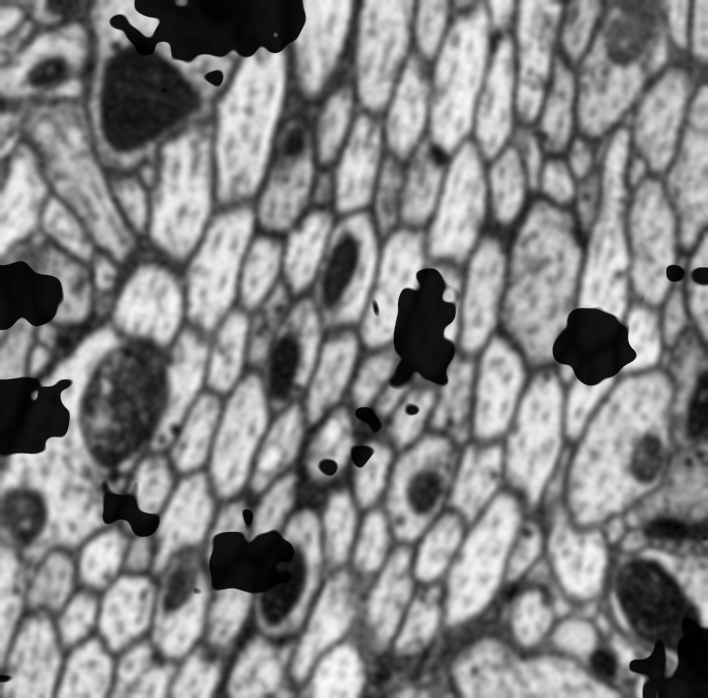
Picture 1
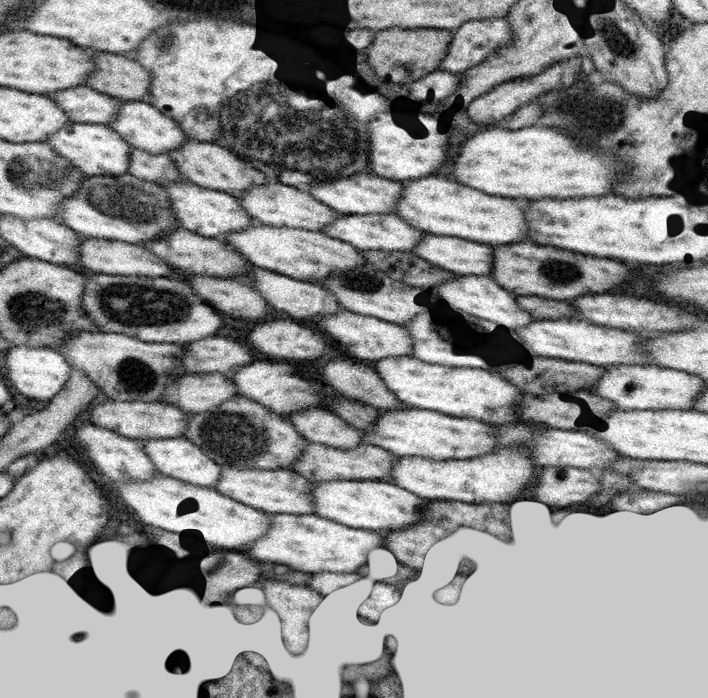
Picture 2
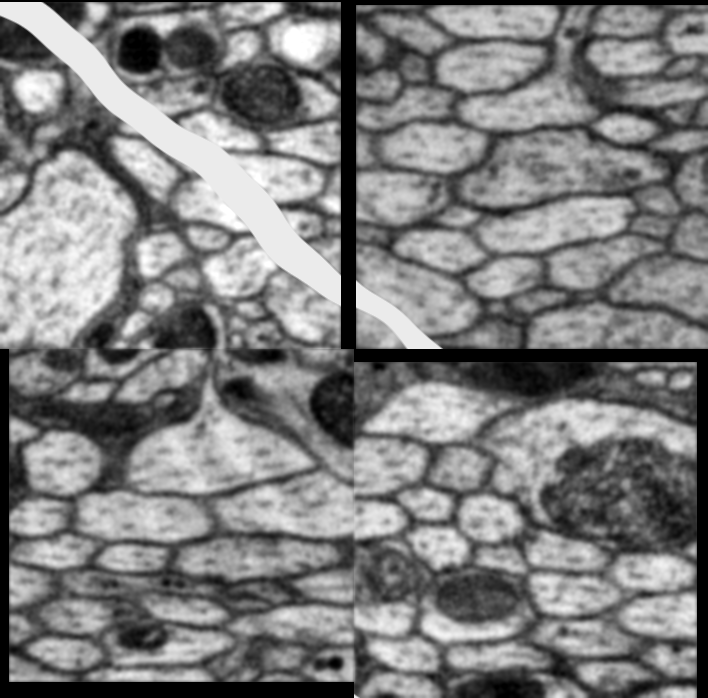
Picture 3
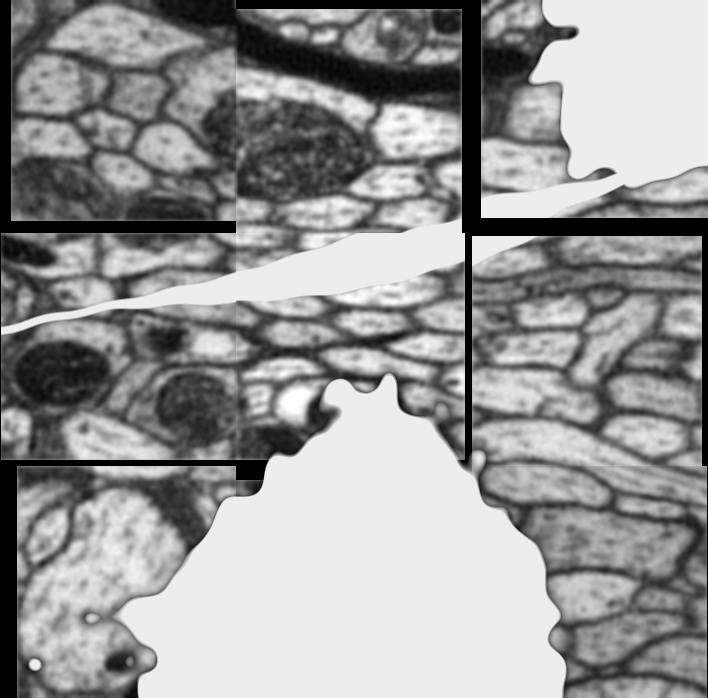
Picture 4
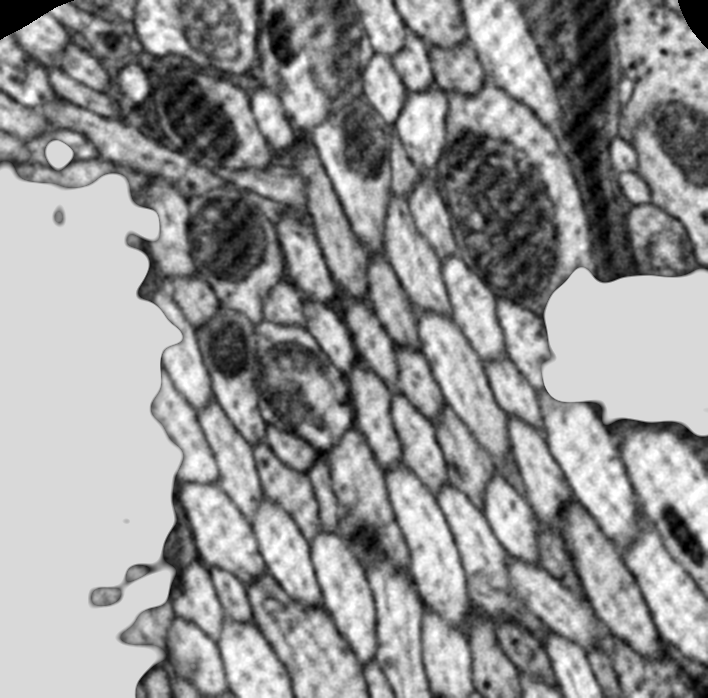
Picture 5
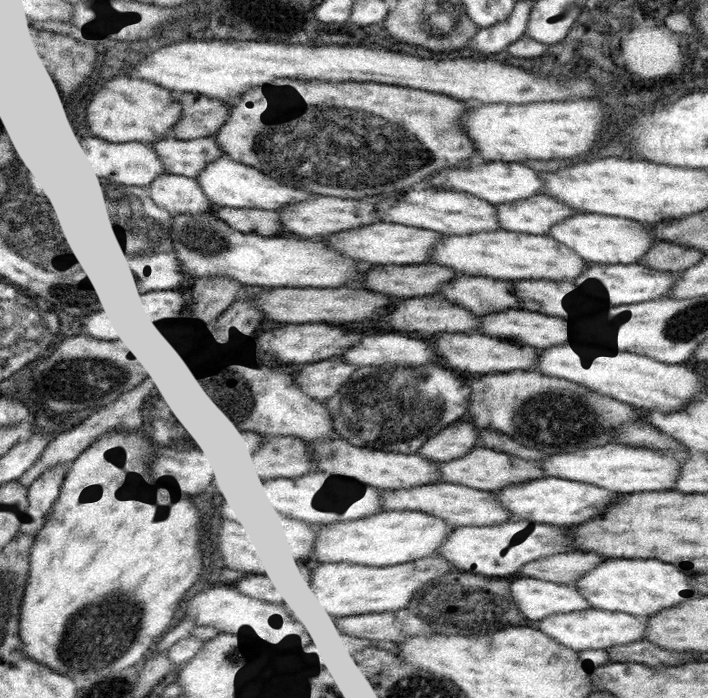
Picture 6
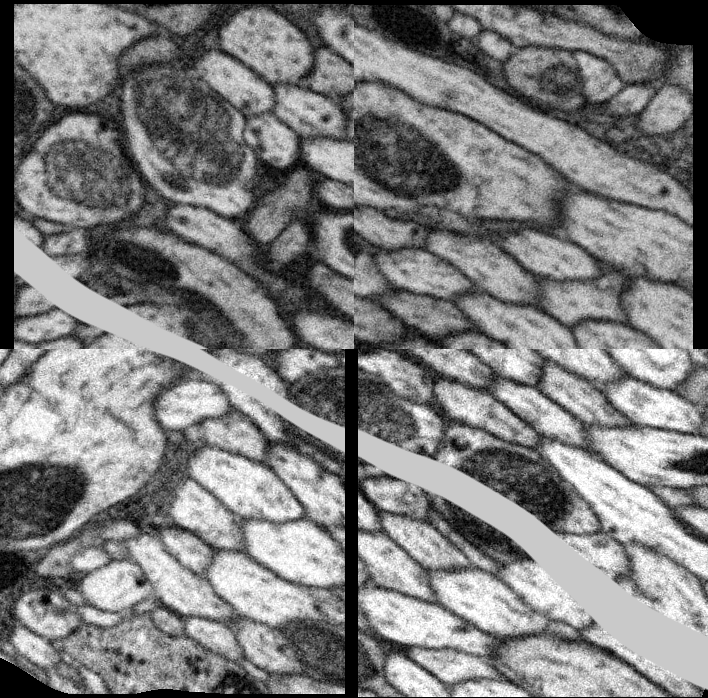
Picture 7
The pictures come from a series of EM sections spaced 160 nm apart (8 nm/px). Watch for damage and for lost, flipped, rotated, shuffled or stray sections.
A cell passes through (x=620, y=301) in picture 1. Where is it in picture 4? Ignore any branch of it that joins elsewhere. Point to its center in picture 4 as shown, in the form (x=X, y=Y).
(x=577, y=598)

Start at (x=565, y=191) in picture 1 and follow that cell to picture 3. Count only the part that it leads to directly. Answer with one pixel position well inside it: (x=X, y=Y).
(x=622, y=126)

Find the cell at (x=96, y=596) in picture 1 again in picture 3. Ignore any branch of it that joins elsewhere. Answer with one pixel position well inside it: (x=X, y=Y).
(x=425, y=504)

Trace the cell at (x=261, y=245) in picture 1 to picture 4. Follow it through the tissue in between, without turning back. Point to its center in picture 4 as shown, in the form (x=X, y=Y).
(x=492, y=265)

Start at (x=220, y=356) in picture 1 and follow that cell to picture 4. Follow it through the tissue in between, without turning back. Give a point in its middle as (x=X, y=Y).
(x=425, y=216)

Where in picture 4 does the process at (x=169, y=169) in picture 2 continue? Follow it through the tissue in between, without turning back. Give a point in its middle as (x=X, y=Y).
(x=198, y=189)

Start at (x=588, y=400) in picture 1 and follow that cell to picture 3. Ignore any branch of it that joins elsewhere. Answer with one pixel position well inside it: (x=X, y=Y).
(x=453, y=252)

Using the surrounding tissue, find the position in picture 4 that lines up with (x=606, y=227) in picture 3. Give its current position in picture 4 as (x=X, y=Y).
(x=595, y=599)

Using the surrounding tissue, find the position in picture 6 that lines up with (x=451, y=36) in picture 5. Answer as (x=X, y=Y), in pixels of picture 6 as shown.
(x=147, y=104)

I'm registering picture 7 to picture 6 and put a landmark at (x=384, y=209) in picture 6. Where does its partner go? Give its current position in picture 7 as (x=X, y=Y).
(x=398, y=224)

